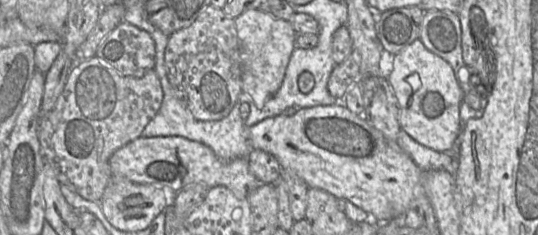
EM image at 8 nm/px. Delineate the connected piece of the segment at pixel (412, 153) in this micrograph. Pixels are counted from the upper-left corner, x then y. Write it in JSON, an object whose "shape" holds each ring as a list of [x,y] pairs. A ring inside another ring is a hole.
{"shape":[[[402,129],[398,134],[397,143],[421,171],[445,170],[455,176],[457,161],[446,153],[421,145]]]}

